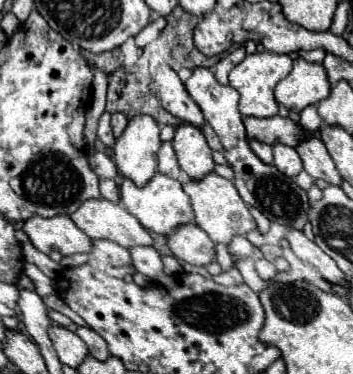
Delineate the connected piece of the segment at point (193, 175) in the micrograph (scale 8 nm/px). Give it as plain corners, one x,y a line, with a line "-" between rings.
179,124
173,138
173,148
179,158
179,166
191,180
201,180
215,168
211,148
203,132
191,124

